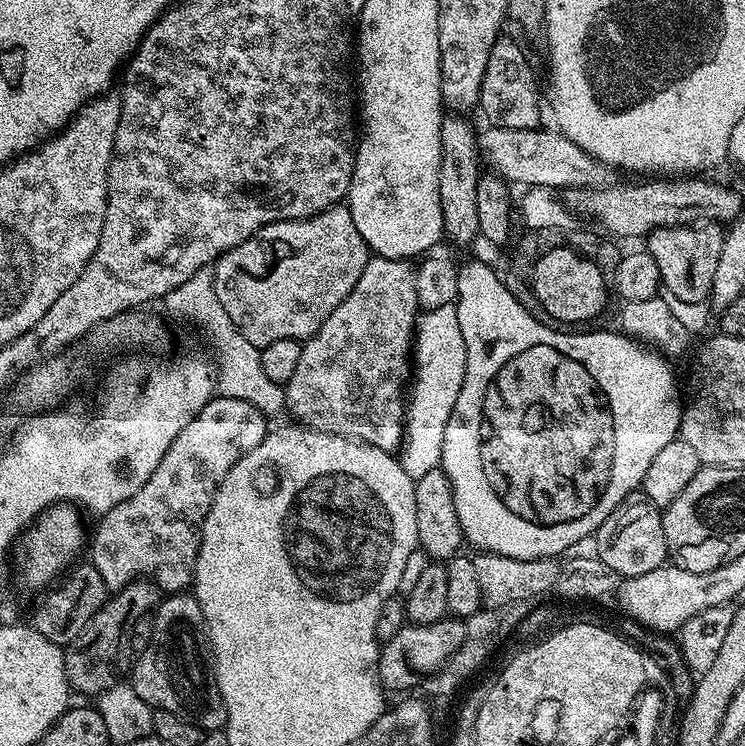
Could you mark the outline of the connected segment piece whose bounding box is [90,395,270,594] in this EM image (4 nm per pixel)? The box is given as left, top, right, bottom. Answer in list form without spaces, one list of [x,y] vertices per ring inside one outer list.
[[[217,395],[200,411],[199,414],[182,429],[178,438],[170,442],[166,454],[162,454],[162,462],[158,462],[158,470],[146,478],[146,486],[138,490],[126,502],[114,506],[114,510],[103,513],[96,524],[96,533],[91,533],[90,548],[92,556],[90,562],[98,570],[102,582],[110,590],[119,590],[132,583],[133,580],[146,579],[152,581],[161,593],[180,594],[184,588],[193,583],[196,575],[196,559],[200,549],[200,531],[204,525],[206,514],[214,502],[214,494],[218,486],[230,474],[230,470],[262,438],[270,431],[270,424],[266,417],[248,402],[238,398],[226,398]]]

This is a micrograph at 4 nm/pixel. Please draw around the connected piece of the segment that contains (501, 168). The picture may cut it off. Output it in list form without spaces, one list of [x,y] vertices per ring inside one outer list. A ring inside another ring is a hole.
[[[491,126],[485,129],[485,132],[481,131],[478,136],[478,149],[483,163],[497,176],[507,180],[509,185],[524,184],[523,186],[567,190],[570,188],[608,188],[611,184],[617,183],[617,169],[586,154],[582,146],[578,146],[558,130],[544,132],[543,127],[514,130]]]

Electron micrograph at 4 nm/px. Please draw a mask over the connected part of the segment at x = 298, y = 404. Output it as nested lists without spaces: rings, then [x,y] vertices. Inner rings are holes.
[[[377,255],[369,259],[362,278],[358,278],[354,290],[346,294],[338,310],[322,322],[314,335],[303,341],[302,358],[298,358],[294,378],[290,378],[284,388],[284,406],[295,423],[313,428],[315,432],[362,440],[383,452],[395,453],[403,445],[406,385],[414,368],[414,333],[418,319],[415,277],[415,267],[408,260]]]

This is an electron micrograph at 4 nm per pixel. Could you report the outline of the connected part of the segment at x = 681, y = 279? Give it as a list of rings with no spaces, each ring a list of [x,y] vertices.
[[[716,222],[681,224],[679,228],[656,228],[646,237],[646,251],[653,256],[658,266],[658,274],[663,291],[668,296],[682,298],[682,302],[703,304],[709,299],[714,273],[717,272],[718,258],[721,257],[725,229]]]

